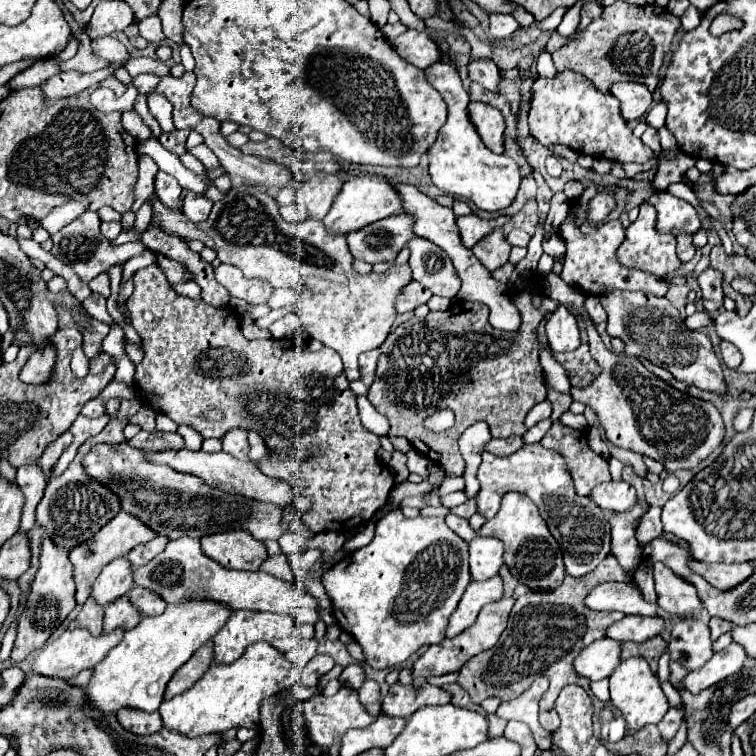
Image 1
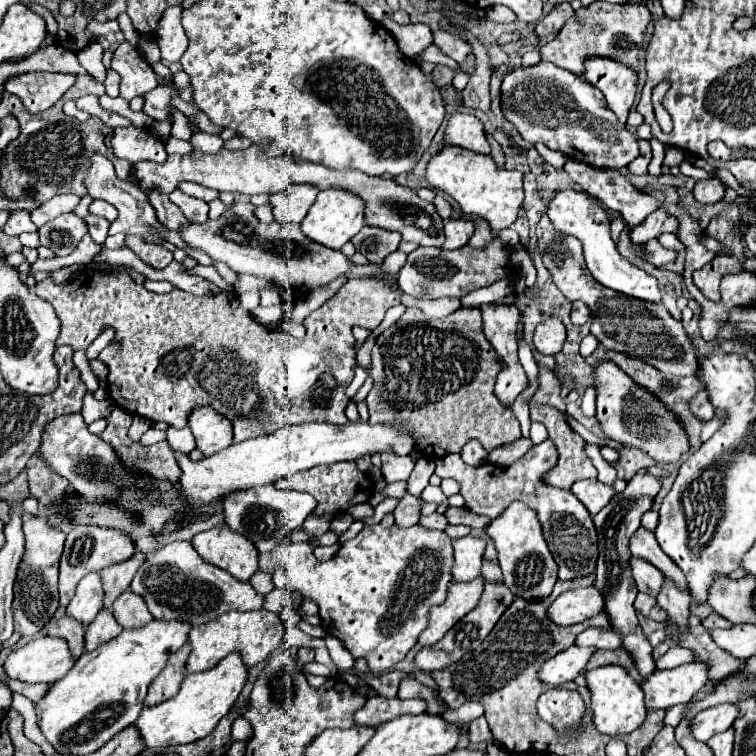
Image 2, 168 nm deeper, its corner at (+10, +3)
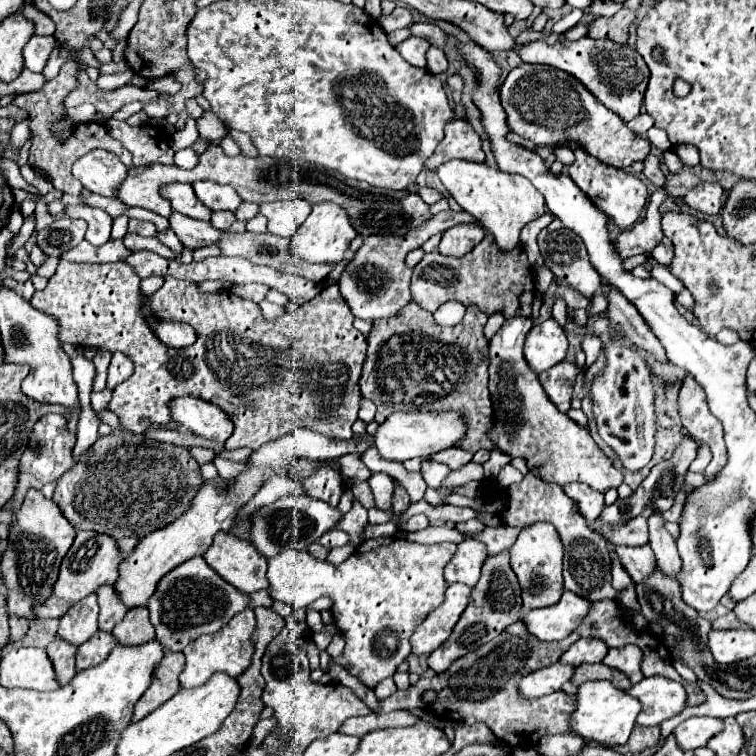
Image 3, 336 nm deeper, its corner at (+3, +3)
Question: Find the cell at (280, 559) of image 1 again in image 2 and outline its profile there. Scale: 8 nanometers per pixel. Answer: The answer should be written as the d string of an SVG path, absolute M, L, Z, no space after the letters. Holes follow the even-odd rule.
M258 571L252 579L250 579L250 585L254 585L254 589L258 591L258 595L266 595L274 589L274 579L270 575L266 575L264 571Z

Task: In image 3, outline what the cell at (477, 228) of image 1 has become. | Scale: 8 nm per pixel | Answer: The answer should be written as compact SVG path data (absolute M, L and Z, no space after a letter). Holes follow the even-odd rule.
M455 225L443 233L443 239L437 247L439 253L451 255L451 257L461 257L469 253L481 239L485 237L485 231L479 225Z

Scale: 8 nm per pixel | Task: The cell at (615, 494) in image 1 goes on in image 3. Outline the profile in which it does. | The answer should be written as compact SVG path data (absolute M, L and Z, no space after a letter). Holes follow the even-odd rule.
M569 483L569 485L565 485L563 489L565 489L565 493L567 493L571 499L577 501L581 515L585 515L585 519L587 519L589 523L593 523L593 521L601 515L601 511L605 509L603 493L591 489L591 487L585 485L585 483Z

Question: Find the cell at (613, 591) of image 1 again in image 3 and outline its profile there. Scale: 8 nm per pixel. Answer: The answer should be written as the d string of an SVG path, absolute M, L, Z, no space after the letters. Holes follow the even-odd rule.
M565 591L555 605L531 609L523 617L523 621L525 625L529 625L529 633L539 637L541 641L559 641L581 625L591 605L593 603L589 599L573 591Z

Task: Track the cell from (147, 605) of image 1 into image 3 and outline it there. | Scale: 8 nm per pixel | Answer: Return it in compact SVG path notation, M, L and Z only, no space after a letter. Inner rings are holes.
M147 607L129 609L123 621L113 627L113 635L121 645L137 645L155 639L155 627L149 621Z

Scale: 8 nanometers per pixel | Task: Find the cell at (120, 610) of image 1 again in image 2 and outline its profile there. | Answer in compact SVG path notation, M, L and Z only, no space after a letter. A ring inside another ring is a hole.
M102 609L96 619L88 625L86 635L84 635L84 649L86 651L94 651L98 645L114 639L118 633L122 631L122 627L114 621L112 611Z

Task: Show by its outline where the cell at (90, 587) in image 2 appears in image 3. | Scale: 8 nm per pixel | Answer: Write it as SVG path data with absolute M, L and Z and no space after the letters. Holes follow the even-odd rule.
M91 593L85 599L81 599L77 605L73 605L59 623L59 635L73 643L81 645L85 643L91 635L97 633L97 595Z

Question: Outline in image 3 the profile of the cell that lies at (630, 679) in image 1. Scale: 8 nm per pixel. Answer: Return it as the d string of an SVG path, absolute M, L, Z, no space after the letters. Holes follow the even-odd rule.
M601 679L601 681L587 681L579 687L577 691L577 709L571 719L571 727L575 729L577 735L583 739L595 739L605 745L619 745L625 743L635 727L635 719L641 711L641 701L631 697L629 693L617 689L611 681Z

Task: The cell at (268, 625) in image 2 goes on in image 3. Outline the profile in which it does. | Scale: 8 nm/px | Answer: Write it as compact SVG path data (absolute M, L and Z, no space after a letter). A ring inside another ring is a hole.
M245 609L245 611L237 613L221 631L211 633L211 635L201 635L195 641L191 641L183 649L187 663L185 663L183 673L179 675L181 687L185 687L185 689L197 687L197 685L205 683L217 671L225 671L233 677L239 677L251 663L251 657L253 657L253 651L255 651L255 643L253 643L255 631L257 631L255 613L253 613L253 609Z

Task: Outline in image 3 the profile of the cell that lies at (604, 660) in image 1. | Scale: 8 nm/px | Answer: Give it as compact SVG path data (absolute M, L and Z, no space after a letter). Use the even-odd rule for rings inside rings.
M553 663L549 667L537 669L531 675L527 675L521 681L521 695L525 697L543 697L549 695L553 691L559 691L563 687L563 683L571 681L575 673L575 665L565 665L565 663Z

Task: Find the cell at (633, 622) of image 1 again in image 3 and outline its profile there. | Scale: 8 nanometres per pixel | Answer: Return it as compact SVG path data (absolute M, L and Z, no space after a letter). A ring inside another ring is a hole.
M579 639L575 641L559 659L561 663L581 665L581 663L599 663L607 655L607 645L603 639Z

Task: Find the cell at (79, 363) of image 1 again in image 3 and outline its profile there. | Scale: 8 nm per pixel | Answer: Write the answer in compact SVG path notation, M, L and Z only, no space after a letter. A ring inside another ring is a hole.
M61 261L47 287L43 291L35 291L31 299L33 307L59 319L59 335L63 343L79 347L103 347L111 353L121 351L133 361L135 373L113 389L113 399L107 407L119 415L127 429L133 433L143 433L145 427L141 425L141 419L167 423L171 419L169 403L177 397L193 395L215 403L231 417L235 431L227 441L229 449L257 449L267 441L287 435L293 431L293 427L313 427L315 431L325 431L327 435L335 437L349 437L353 433L351 425L355 423L359 411L359 377L367 357L367 339L353 327L355 315L341 297L337 285L323 289L315 299L301 305L295 313L285 313L277 321L265 321L257 303L237 297L231 291L201 293L193 281L165 277L163 287L155 295L143 297L139 279L141 277L135 273L135 269L125 261L101 265ZM145 309L161 321L189 323L197 333L197 341L183 349L167 347L147 323L143 313Z

